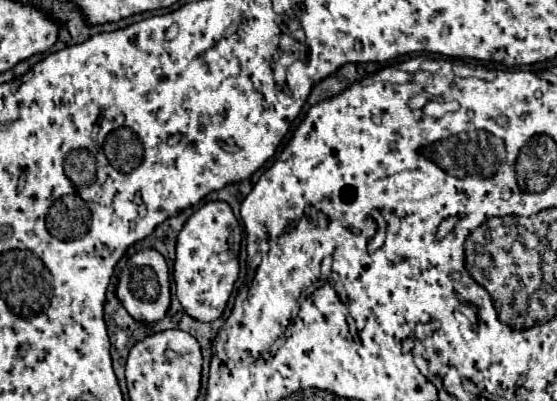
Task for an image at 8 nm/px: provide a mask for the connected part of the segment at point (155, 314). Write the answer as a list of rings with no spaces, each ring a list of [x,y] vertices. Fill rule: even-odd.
[[[156,249],[136,251],[126,261],[126,265],[118,277],[116,297],[120,299],[120,303],[126,307],[126,311],[134,319],[146,321],[146,323],[160,321],[166,315],[168,305],[170,305],[170,273],[168,273],[168,265],[166,265],[166,259],[162,257],[162,253],[158,253]]]

